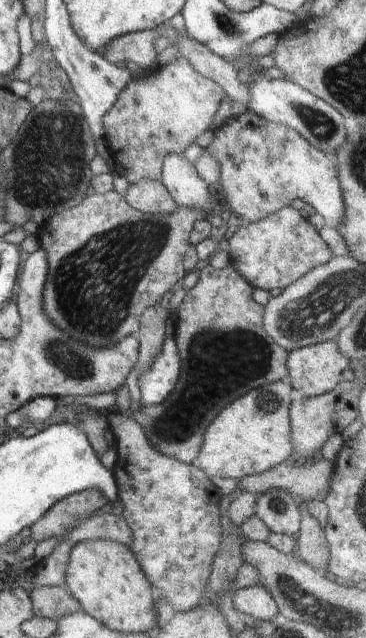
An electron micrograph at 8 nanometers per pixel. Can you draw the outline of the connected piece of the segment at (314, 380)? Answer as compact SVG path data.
M336 339L292 350L287 357L287 382L292 388L295 387L296 391L302 391L302 395L306 397L328 393L342 380L342 371L348 369L349 360L340 353Z

